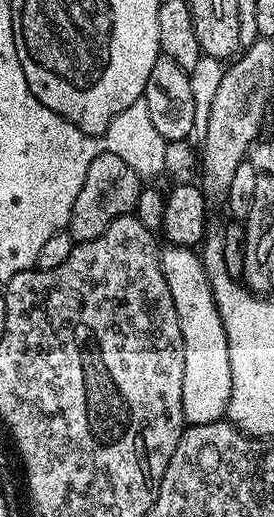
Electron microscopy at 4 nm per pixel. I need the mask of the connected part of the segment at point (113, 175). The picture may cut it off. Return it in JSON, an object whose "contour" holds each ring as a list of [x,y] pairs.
{"contour":[[[113,153],[98,155],[98,159],[90,163],[90,171],[86,171],[86,179],[82,183],[82,191],[78,191],[78,199],[74,199],[74,211],[67,227],[73,242],[94,239],[102,235],[102,231],[106,231],[106,227],[110,227],[114,219],[129,216],[136,208],[141,188],[142,178],[136,174],[134,167],[130,167],[130,163],[126,163],[126,159]]]}

